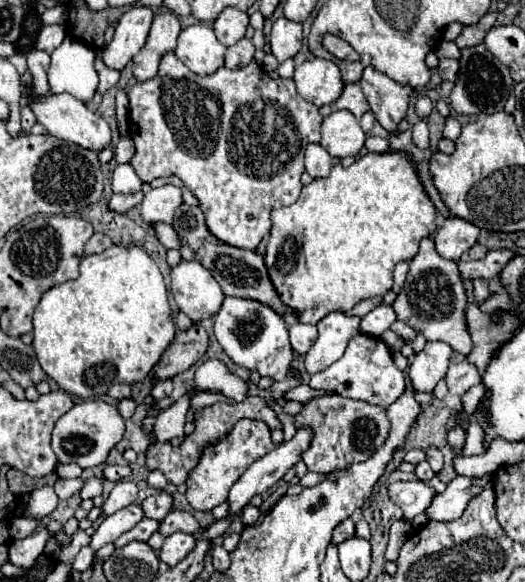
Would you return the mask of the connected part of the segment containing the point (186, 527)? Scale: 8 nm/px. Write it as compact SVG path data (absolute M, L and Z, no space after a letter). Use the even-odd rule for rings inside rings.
M172 510L162 522L158 532L166 538L174 532L186 532L186 534L196 534L200 530L200 524L194 520L194 516L190 512L180 512L180 510Z

